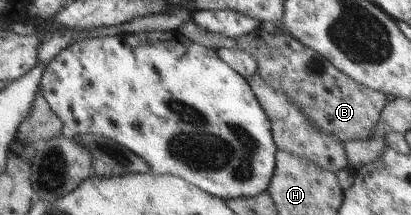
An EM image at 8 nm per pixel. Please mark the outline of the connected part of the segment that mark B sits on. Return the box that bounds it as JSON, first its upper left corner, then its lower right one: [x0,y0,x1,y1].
[178,19,389,143]

